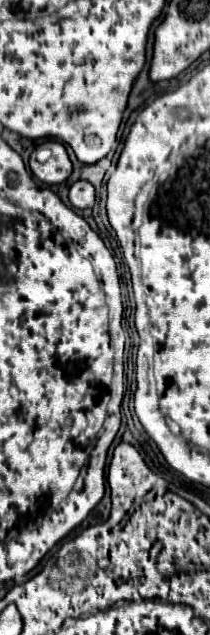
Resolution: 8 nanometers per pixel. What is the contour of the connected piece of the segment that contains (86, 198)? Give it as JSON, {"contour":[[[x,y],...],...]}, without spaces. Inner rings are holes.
{"contour":[[[77,180],[69,188],[69,202],[72,207],[77,209],[86,209],[95,204],[95,188],[87,180]]]}

